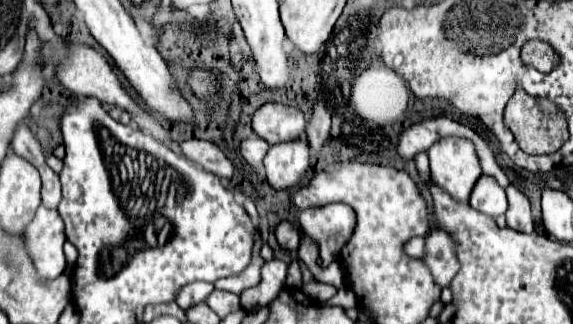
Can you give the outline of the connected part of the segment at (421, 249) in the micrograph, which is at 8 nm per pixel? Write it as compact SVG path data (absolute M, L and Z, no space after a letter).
M411 238L411 240L405 244L405 252L407 252L411 258L423 258L423 254L425 254L425 240L423 240L423 238Z

